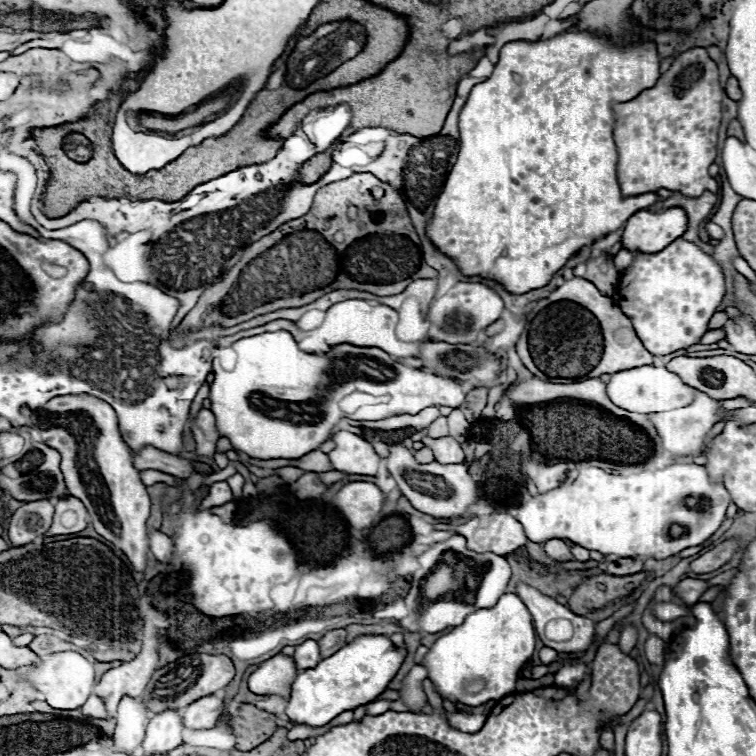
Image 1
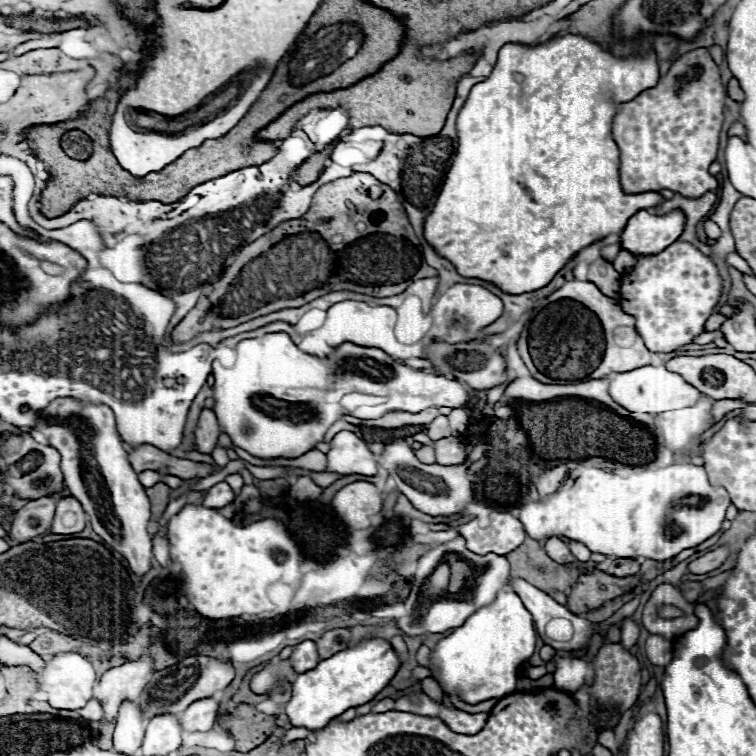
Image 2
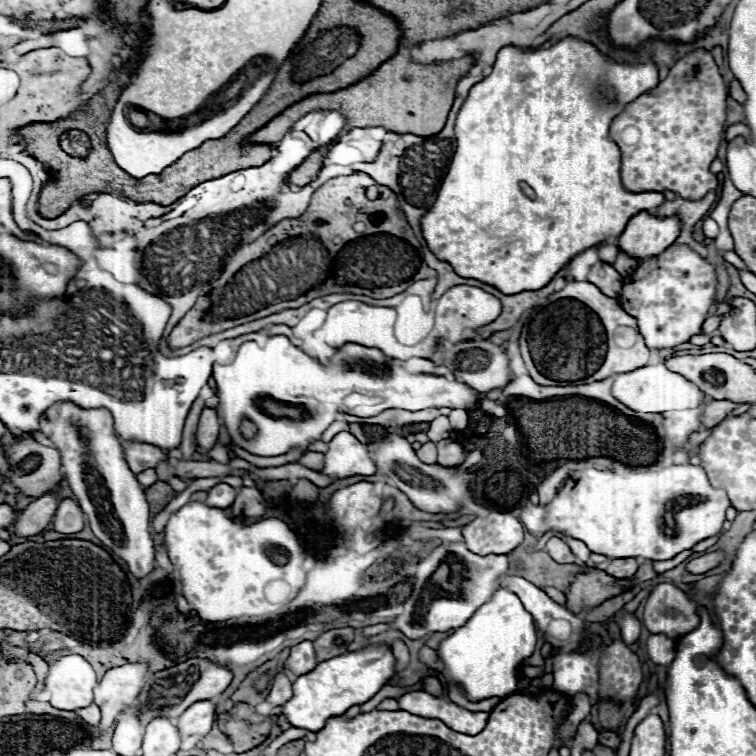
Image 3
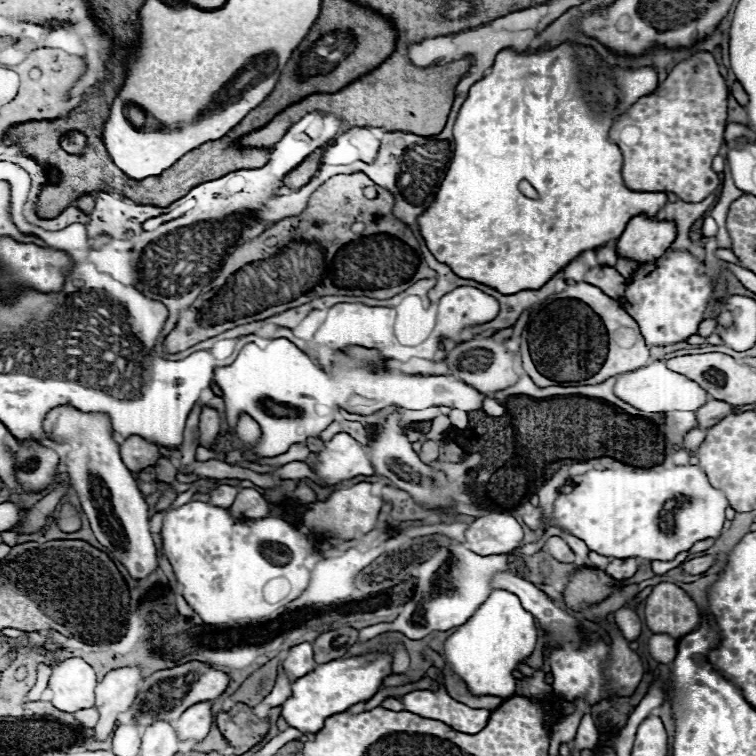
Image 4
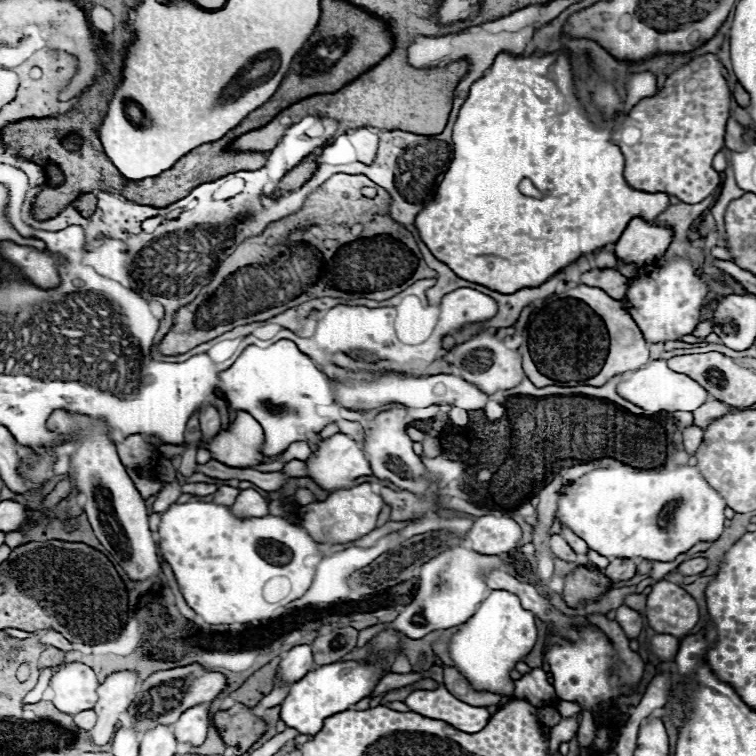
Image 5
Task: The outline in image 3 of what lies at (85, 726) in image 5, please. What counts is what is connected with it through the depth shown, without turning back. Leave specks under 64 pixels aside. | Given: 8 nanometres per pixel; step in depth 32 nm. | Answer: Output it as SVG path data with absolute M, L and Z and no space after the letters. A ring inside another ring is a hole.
M92 704L92 706L88 706L88 708L80 708L76 714L78 714L78 718L80 718L86 726L94 726L94 724L98 724L98 720L100 720L100 708L98 708L96 704Z

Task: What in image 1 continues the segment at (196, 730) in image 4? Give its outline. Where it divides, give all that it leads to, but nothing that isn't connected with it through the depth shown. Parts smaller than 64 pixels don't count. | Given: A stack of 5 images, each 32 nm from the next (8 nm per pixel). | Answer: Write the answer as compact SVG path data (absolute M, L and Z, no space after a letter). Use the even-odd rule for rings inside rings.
M222 694L204 696L182 710L182 724L190 730L210 730L222 716Z

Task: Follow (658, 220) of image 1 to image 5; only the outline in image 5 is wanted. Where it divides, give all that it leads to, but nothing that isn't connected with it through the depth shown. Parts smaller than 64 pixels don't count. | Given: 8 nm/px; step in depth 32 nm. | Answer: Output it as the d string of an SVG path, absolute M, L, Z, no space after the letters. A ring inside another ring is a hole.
M634 218L614 244L614 254L624 264L646 266L666 252L670 240L670 228L654 226L642 218Z

